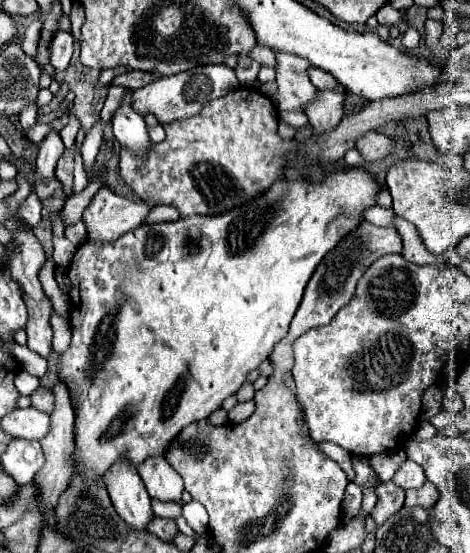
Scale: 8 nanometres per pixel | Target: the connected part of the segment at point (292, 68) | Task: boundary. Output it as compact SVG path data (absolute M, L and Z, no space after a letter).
M275 52L277 58L277 92L273 94L273 104L277 110L301 110L307 102L315 98L317 88L311 84L307 72L313 68L301 56L289 52Z

